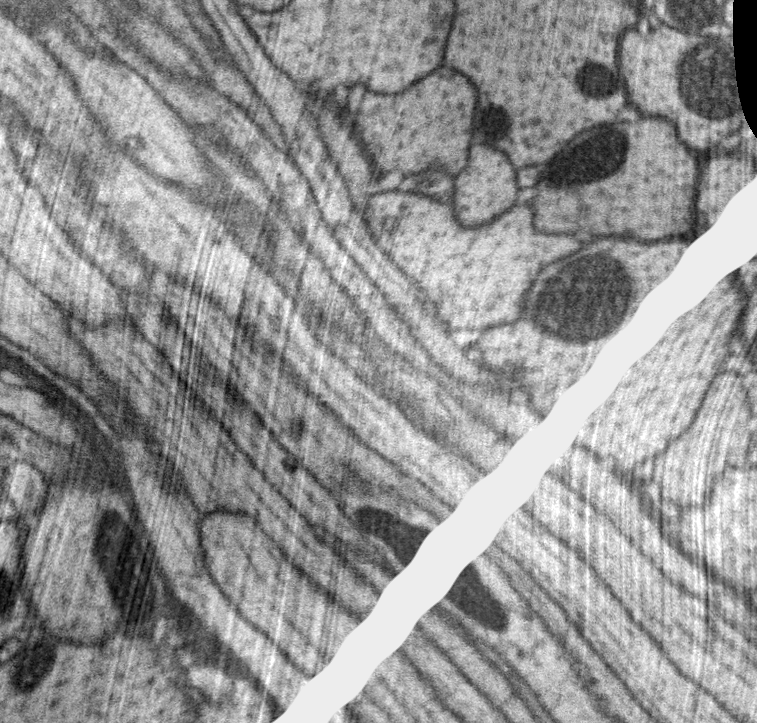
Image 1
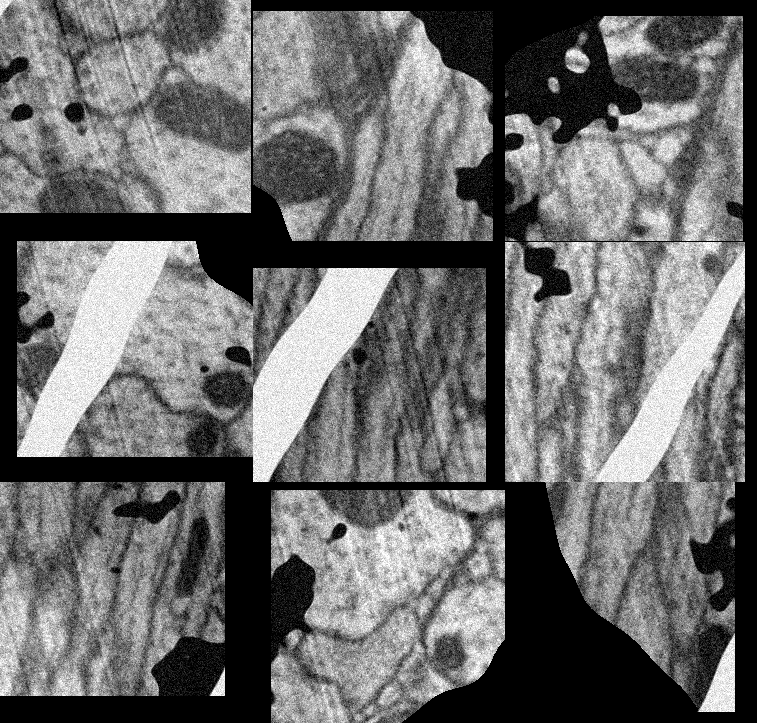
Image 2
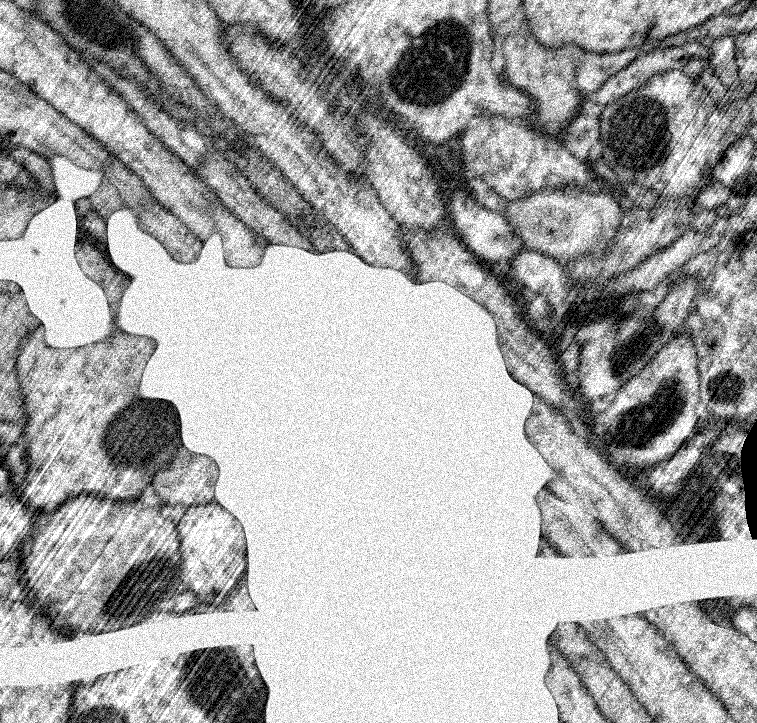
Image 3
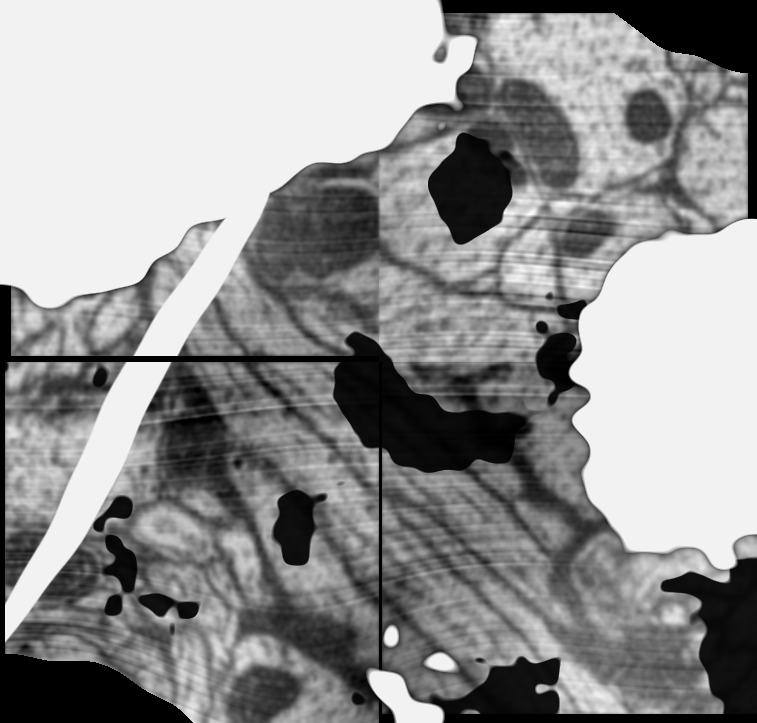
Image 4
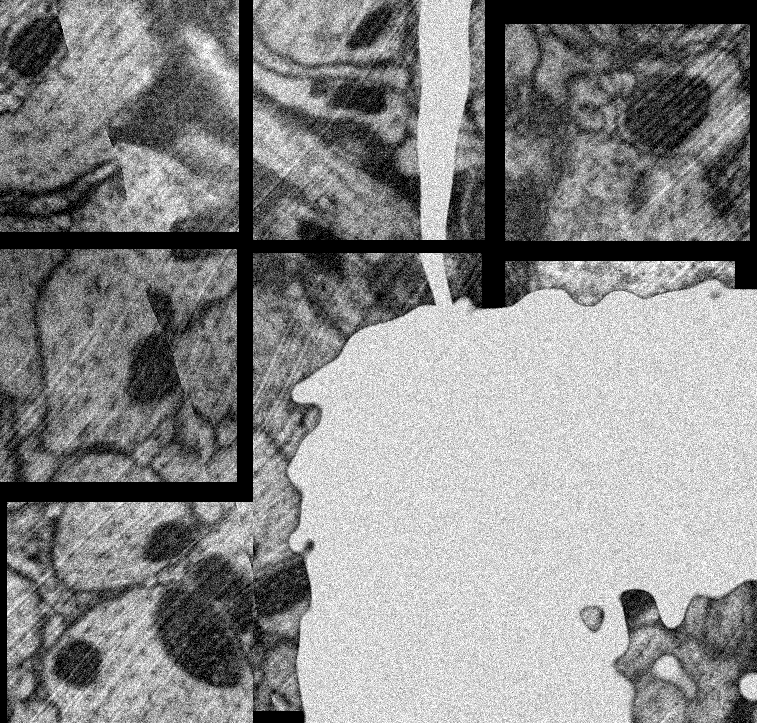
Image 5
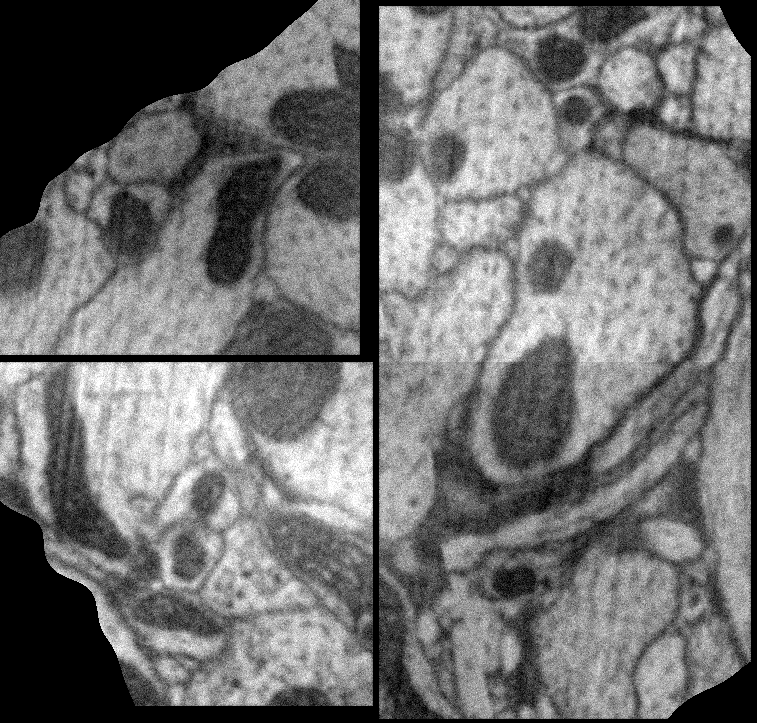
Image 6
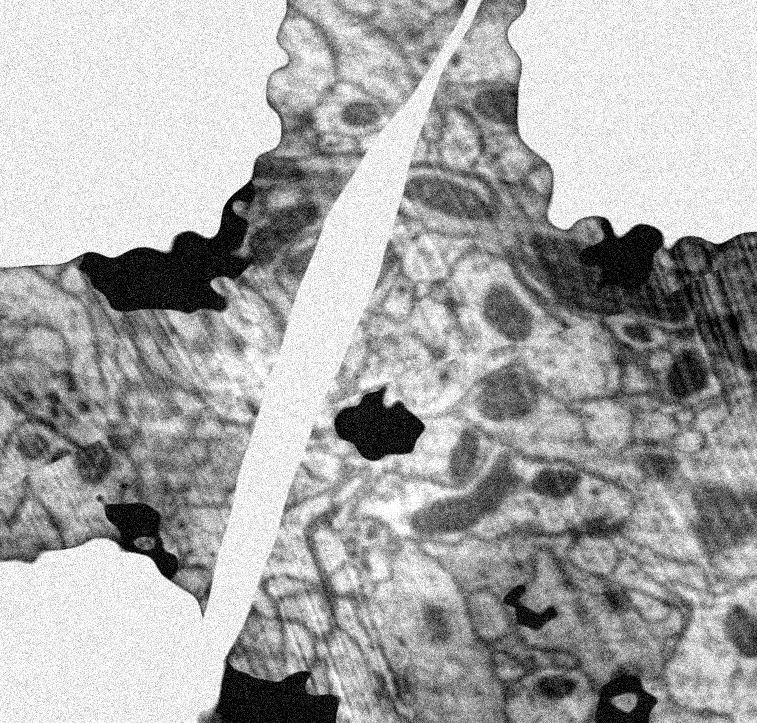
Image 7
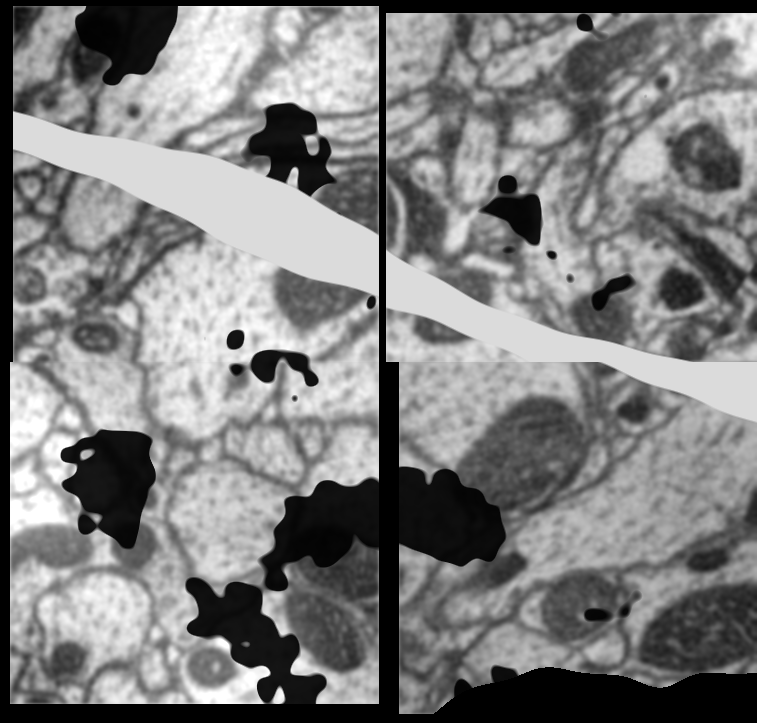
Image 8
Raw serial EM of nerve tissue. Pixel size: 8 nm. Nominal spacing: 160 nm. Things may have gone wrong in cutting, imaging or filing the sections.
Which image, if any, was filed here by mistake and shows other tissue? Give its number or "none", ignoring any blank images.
7

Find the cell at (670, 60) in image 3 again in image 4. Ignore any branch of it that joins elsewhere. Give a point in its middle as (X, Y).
(99, 599)

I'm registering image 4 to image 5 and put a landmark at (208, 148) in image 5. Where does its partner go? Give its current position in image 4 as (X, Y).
(468, 525)

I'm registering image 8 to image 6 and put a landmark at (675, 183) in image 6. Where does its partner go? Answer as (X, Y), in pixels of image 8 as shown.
(99, 374)

